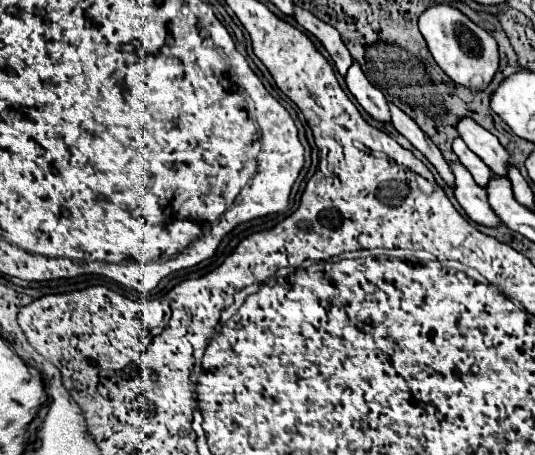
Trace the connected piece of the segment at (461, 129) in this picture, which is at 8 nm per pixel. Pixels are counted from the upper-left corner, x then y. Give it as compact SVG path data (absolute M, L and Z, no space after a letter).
M462 117L456 129L458 135L464 139L464 143L492 169L492 173L506 175L506 165L510 163L510 155L490 131L480 127L480 123L476 123L472 117Z

